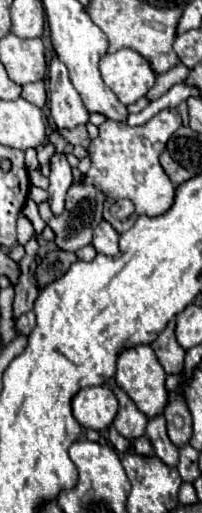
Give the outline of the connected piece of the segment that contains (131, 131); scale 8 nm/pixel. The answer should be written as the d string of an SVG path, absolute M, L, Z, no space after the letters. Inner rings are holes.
M169 108L169 110L163 110L157 116L153 116L143 126L129 126L127 122L105 120L99 126L99 136L91 140L91 144L87 148L89 158L91 158L91 168L87 172L85 182L89 186L95 186L99 192L105 194L103 218L119 234L127 232L141 214L145 214L145 216L161 216L175 202L175 184L163 172L163 168L159 164L159 154L163 152L167 140L173 136L173 132L179 126L181 126L179 112L175 108ZM119 198L129 198L135 204L135 214L131 218L123 220L123 222L115 220L109 214L109 206Z

